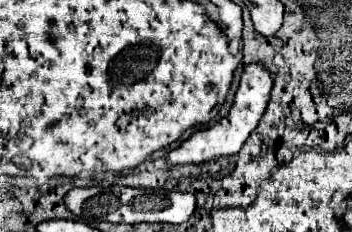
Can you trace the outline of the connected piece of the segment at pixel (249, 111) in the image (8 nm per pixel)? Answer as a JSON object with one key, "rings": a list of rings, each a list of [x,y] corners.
{"rings":[[[262,64],[246,66],[230,114],[226,118],[222,118],[218,124],[214,124],[212,128],[194,132],[176,150],[168,152],[166,154],[166,168],[186,166],[186,164],[202,164],[202,162],[210,162],[210,160],[220,158],[220,156],[234,156],[234,154],[238,154],[240,148],[246,144],[248,136],[252,134],[252,130],[258,126],[258,122],[260,122],[260,118],[262,118],[262,114],[264,114],[264,110],[268,106],[270,90],[272,90],[272,76],[270,76],[270,72]]]}

